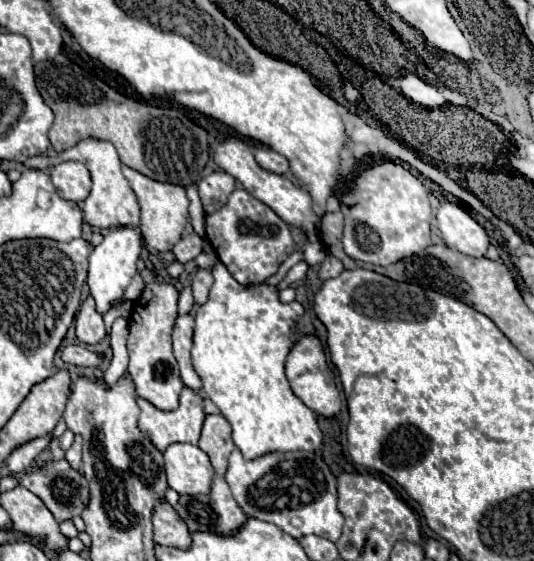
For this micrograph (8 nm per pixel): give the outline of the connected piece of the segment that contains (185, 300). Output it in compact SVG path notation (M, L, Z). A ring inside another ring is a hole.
M184 286L180 292L180 300L178 300L178 314L188 314L194 306L194 298L192 298L192 288Z

